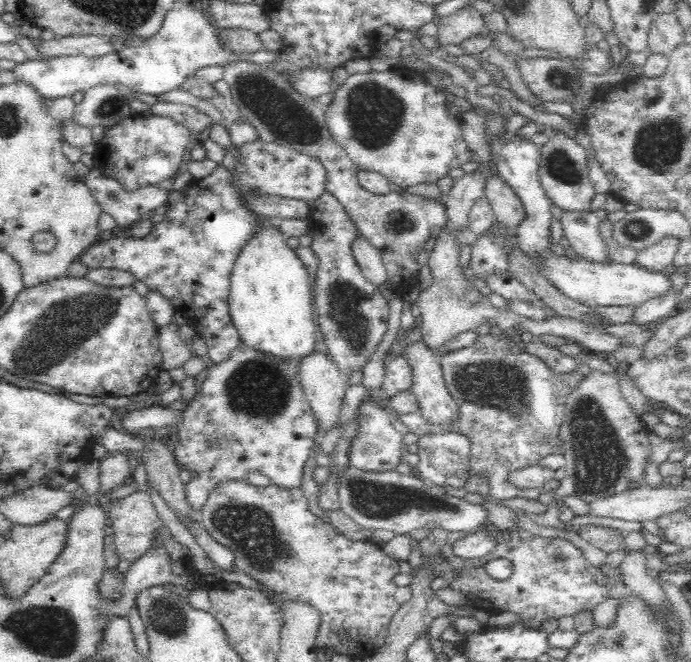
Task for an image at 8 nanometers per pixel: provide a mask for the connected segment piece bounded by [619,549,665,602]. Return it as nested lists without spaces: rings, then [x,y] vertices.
[[[626,549],[626,556],[619,571],[622,571],[623,581],[625,586],[631,592],[641,594],[647,600],[656,602],[660,598],[665,598],[662,591],[661,582],[655,582],[647,575],[645,569],[647,554],[642,551],[628,552]]]

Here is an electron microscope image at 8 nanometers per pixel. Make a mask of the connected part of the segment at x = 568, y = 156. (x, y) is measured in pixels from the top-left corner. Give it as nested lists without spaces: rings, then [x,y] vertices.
[[[554,130],[552,136],[539,145],[539,149],[539,179],[551,204],[562,210],[590,211],[590,203],[594,200],[596,190],[588,177],[588,152],[584,146],[576,137]]]

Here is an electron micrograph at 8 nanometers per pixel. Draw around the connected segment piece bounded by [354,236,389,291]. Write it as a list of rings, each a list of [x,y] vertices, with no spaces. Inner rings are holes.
[[[364,237],[355,242],[355,257],[364,278],[379,291],[389,280],[382,255]]]

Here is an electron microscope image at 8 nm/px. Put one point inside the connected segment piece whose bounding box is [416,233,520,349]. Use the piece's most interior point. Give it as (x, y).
(452, 305)

